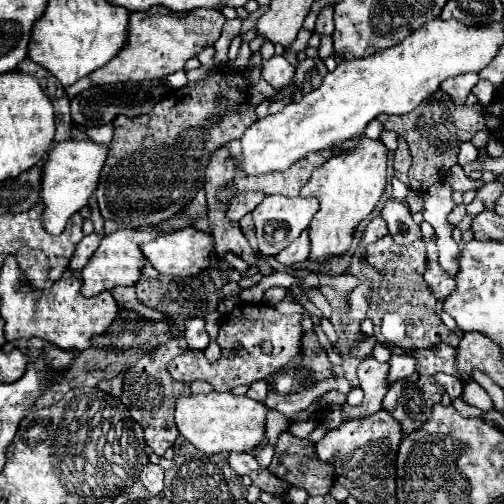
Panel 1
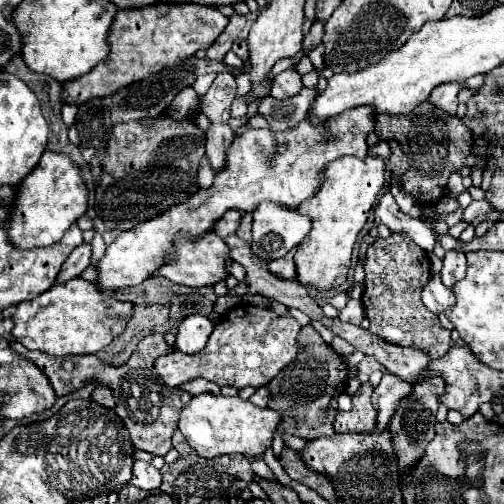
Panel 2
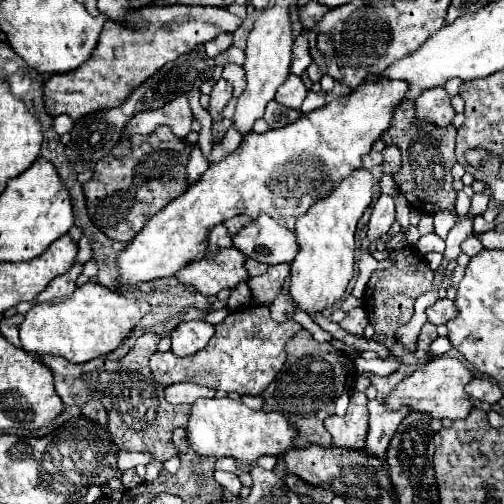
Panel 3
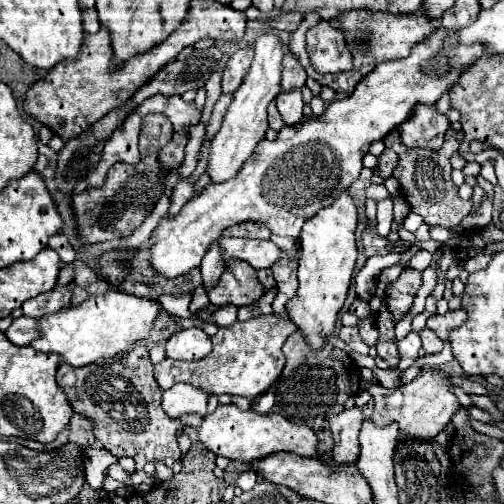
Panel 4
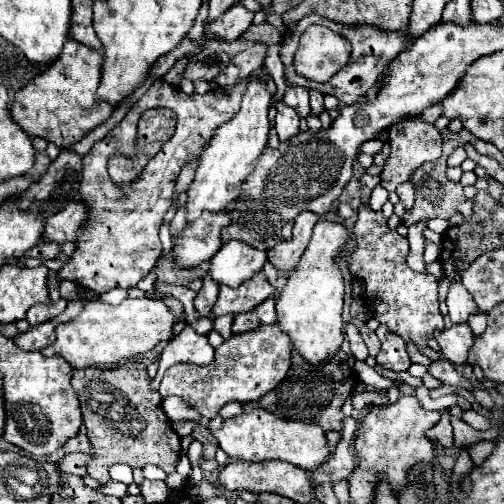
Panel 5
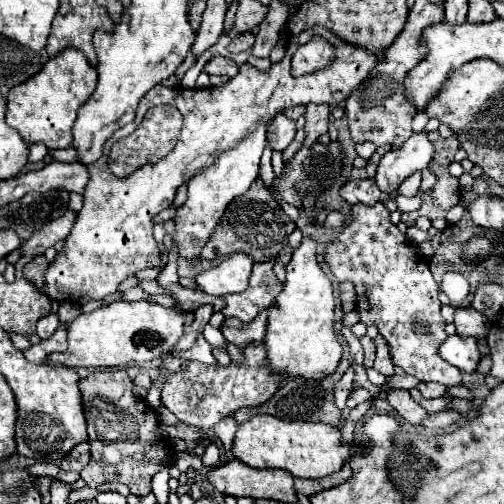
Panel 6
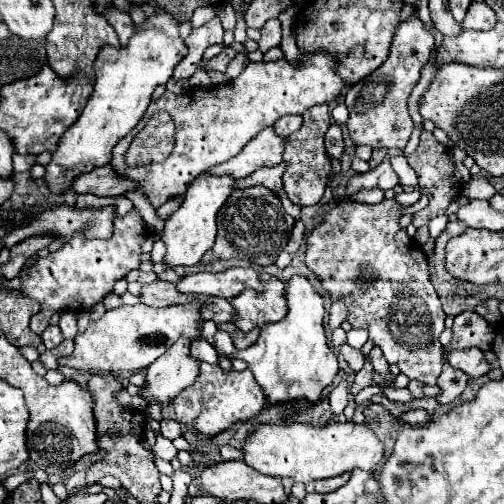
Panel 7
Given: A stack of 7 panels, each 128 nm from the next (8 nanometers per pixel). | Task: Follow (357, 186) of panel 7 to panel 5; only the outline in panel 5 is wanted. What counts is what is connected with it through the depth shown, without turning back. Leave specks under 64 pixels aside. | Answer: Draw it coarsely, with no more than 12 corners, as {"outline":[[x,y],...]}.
{"outline":[[418,118],[390,128],[380,186],[394,192],[442,156],[442,136]]}

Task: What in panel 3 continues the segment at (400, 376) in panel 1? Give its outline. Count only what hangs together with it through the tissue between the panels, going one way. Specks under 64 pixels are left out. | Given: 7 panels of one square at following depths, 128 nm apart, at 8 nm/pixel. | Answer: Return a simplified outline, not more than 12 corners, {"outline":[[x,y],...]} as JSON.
{"outline":[[370,400],[362,452],[386,462],[388,444],[408,408],[388,412]]}

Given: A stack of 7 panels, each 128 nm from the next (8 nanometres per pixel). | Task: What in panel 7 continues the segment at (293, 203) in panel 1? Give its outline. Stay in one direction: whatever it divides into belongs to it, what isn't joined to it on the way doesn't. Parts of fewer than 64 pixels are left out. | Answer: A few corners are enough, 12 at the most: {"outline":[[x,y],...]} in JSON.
{"outline":[[228,268],[220,274],[186,274],[182,294],[230,300],[242,290],[262,290],[252,268]]}

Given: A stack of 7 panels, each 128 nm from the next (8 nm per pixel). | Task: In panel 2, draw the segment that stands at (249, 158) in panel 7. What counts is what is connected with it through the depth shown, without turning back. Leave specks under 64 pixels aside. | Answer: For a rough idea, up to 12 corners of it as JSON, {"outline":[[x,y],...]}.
{"outline":[[296,70],[280,72],[272,82],[272,96],[286,100],[302,90]]}

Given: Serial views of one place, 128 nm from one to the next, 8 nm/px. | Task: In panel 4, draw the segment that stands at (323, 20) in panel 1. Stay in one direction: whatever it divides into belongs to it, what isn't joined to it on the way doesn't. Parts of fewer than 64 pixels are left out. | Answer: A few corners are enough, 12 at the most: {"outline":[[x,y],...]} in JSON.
{"outline":[[286,52],[282,60],[282,92],[306,84],[304,68]]}

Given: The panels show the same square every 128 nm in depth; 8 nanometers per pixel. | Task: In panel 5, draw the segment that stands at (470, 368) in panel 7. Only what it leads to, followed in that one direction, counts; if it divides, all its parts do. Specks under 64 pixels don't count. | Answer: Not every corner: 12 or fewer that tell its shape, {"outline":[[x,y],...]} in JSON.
{"outline":[[468,324],[436,332],[444,358],[468,364],[472,340]]}

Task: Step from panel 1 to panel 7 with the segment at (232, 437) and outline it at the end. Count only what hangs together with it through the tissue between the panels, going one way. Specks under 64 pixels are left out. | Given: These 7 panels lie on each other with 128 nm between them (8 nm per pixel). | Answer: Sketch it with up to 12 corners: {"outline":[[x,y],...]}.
{"outline":[[354,422],[262,424],[260,474],[312,482],[374,472],[384,444]]}

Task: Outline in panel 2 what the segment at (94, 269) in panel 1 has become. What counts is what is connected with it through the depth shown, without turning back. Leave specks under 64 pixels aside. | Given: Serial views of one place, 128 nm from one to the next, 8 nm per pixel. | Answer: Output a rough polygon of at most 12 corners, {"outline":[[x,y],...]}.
{"outline":[[376,113],[246,130],[210,188],[122,232],[98,264],[122,290],[228,210],[298,208],[342,156],[364,160]]}

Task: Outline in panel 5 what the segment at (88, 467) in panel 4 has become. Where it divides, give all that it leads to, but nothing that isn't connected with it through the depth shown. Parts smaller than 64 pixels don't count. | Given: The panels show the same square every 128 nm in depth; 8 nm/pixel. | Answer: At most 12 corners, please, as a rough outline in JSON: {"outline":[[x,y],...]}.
{"outline":[[66,454],[56,466],[60,472],[86,476],[90,456]]}

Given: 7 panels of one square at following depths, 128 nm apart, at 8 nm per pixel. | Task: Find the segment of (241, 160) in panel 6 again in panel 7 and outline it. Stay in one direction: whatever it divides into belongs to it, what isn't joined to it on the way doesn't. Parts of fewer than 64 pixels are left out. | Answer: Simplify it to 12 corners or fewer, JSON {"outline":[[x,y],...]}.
{"outline":[[198,176],[160,240],[168,268],[212,248],[216,212],[236,180]]}

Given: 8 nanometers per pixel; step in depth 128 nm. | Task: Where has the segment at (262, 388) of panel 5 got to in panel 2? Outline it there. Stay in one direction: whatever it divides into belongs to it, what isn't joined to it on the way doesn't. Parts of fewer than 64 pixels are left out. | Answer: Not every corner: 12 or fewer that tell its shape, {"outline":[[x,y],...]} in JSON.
{"outline":[[240,304],[204,350],[154,368],[168,386],[204,378],[260,388],[296,358],[292,316]]}

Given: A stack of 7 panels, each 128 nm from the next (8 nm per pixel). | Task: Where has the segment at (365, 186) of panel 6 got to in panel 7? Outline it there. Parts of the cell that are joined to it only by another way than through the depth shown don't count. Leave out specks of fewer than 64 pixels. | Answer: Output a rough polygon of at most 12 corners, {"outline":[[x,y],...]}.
{"outline":[[360,190],[350,200],[378,204],[382,190]]}

